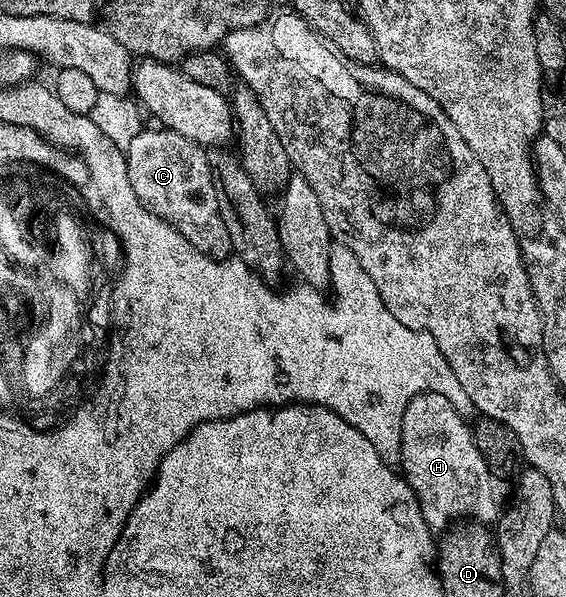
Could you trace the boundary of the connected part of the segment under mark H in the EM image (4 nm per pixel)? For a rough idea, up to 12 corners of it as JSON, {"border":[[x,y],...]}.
{"border":[[439,393],[403,413],[399,467],[427,525],[496,524],[502,480]]}

